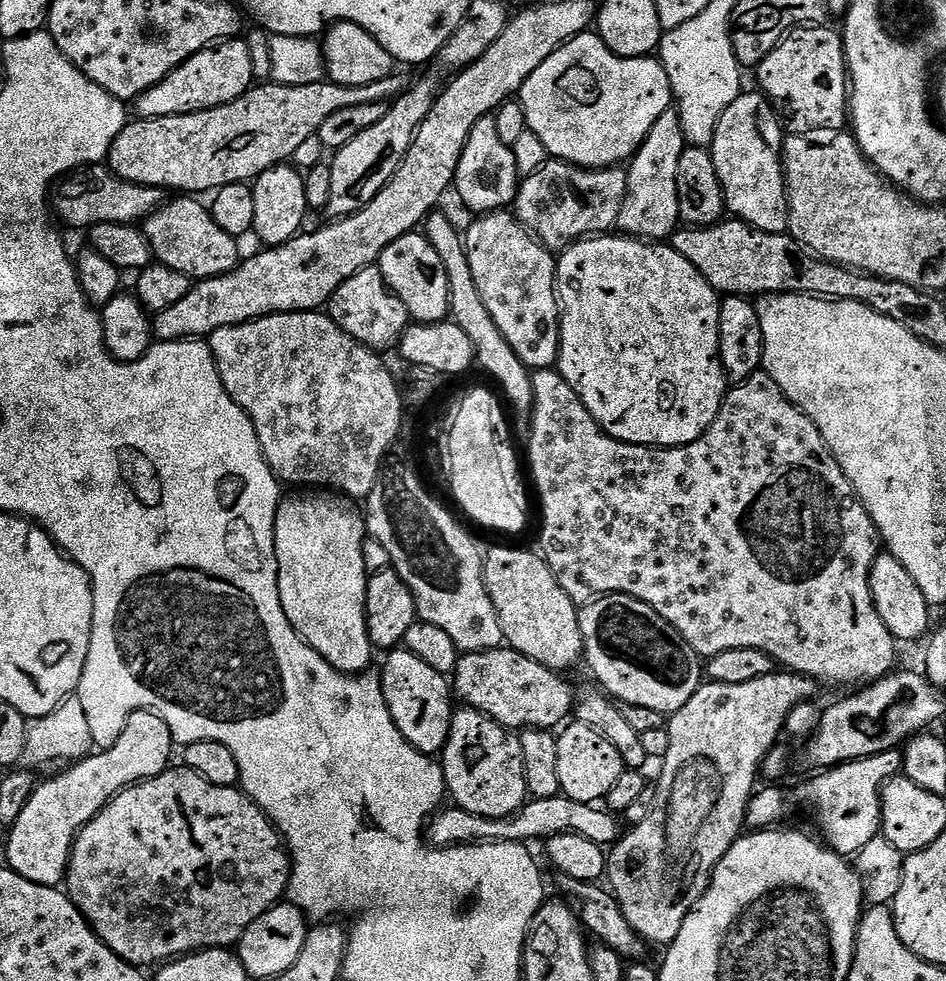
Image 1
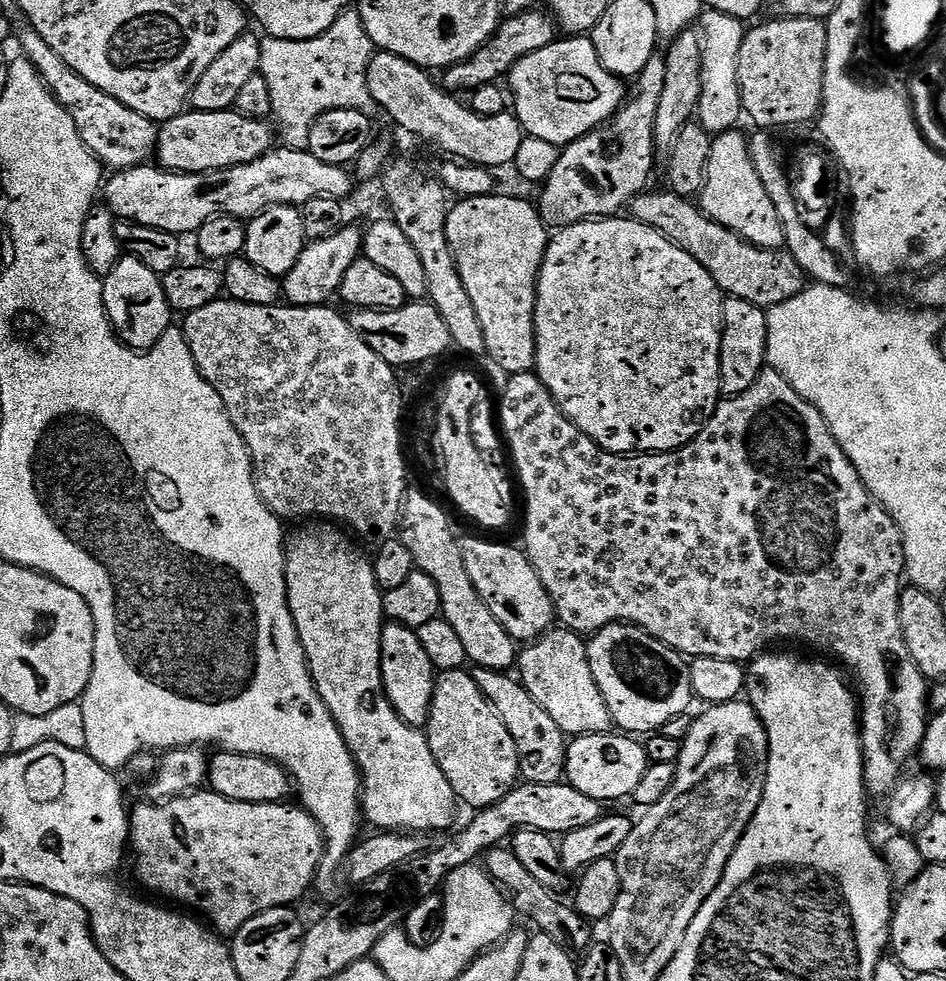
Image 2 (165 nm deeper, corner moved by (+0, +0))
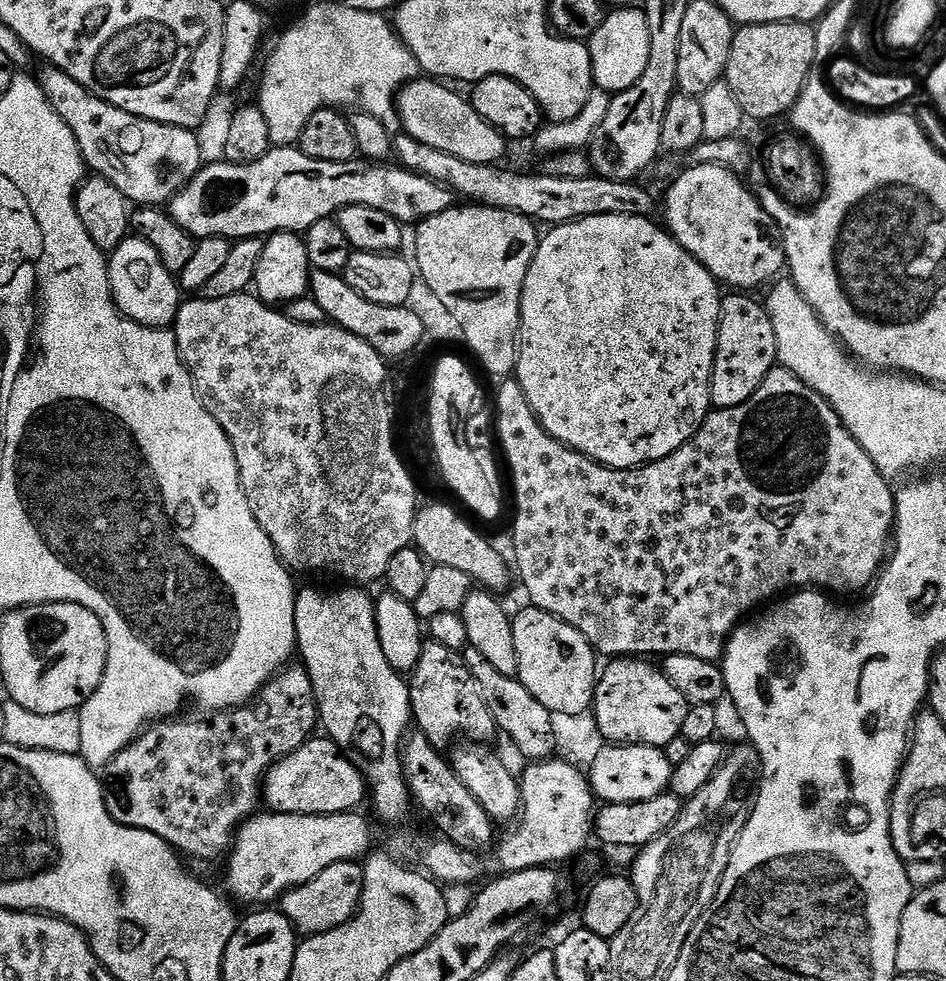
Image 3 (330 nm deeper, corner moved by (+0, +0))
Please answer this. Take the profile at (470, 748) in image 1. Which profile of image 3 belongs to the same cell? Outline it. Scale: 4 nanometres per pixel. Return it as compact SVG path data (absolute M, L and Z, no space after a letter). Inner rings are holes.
M425 643L416 671L410 676L410 698L412 699L412 718L415 727L423 732L424 737L441 750L447 749L451 740L461 736L464 742L488 742L492 735L497 735L496 720L490 714L484 695L478 690L467 663L462 661L461 653L452 652L441 644Z

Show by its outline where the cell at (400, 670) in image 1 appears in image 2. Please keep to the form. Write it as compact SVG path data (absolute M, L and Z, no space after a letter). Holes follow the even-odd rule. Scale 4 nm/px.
M391 622L385 623L380 639L380 673L386 698L390 698L390 706L394 706L394 710L410 727L423 729L430 718L438 673L430 662L430 657L426 655L426 650L422 650L422 642L418 642L416 629Z

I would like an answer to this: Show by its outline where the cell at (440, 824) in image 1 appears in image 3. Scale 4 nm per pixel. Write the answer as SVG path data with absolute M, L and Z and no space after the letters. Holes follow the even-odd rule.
M355 860L338 862L318 878L306 882L301 888L291 888L279 901L279 911L291 922L297 933L305 937L321 936L326 930L334 930L356 915L364 889L364 866Z

